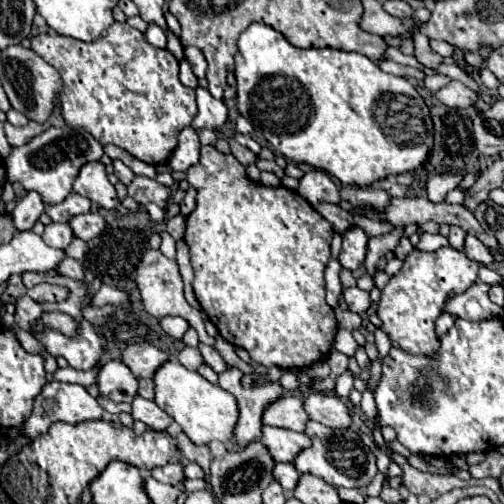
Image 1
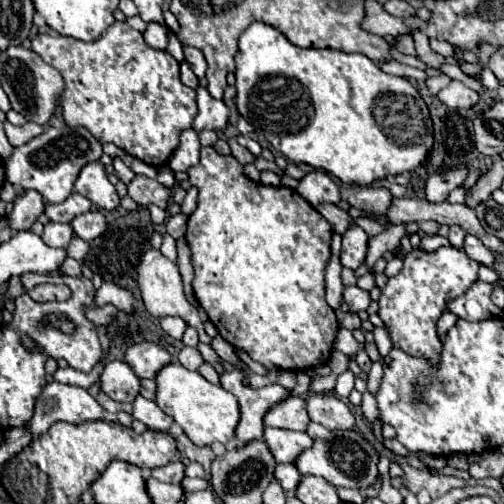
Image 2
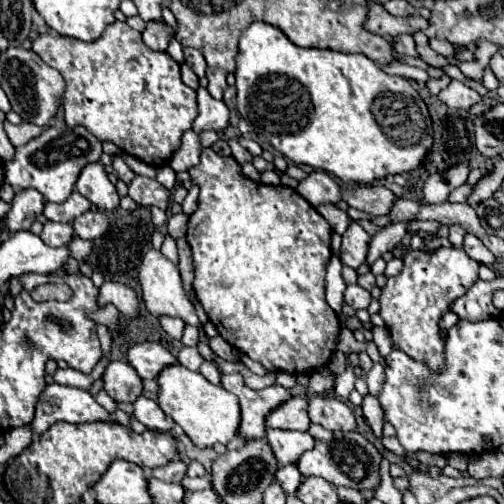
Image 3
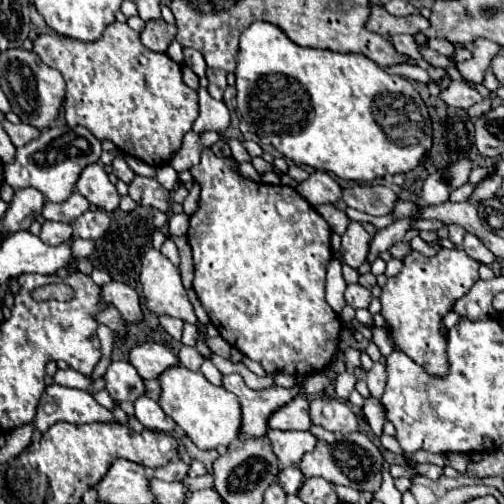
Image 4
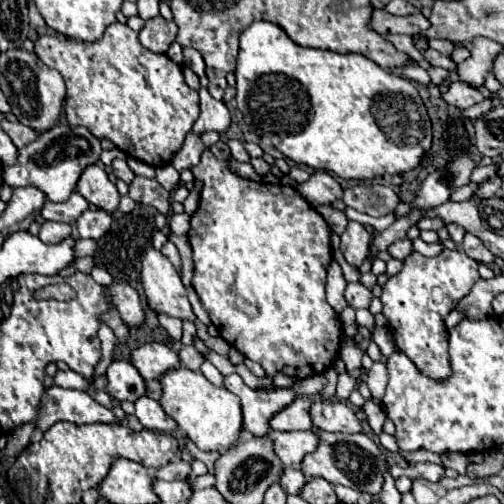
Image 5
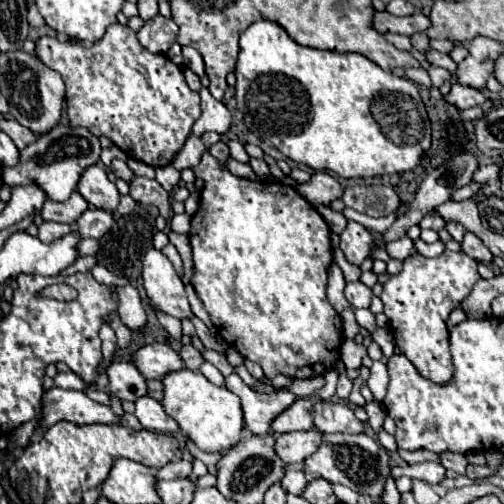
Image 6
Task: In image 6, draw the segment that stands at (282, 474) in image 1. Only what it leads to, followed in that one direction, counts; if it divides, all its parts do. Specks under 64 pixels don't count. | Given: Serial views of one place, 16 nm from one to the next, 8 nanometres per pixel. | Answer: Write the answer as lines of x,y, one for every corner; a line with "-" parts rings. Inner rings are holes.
288,468
288,470
286,470
286,476
284,476
282,482
280,482
280,486
282,486
288,494
296,494
296,496
300,496
300,494
304,492
306,484
308,484
308,480
306,480
304,472
298,470
298,468

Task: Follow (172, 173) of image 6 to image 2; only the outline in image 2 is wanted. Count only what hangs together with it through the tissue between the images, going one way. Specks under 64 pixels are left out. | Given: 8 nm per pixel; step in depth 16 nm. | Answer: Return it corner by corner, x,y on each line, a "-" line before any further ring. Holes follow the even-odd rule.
164,166
162,170
158,170
158,178
156,178
162,186
166,186
166,188
174,188
174,184
176,184
176,180
174,180
174,172
172,172
172,168
170,166

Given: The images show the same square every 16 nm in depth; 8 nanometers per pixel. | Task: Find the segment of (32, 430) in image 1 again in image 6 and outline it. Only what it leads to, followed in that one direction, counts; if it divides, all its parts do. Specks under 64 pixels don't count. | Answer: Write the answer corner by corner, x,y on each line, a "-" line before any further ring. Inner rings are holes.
54,386
42,396
40,426
46,430
60,420
72,424
118,424
120,422
120,418
112,412
110,406
86,398
84,392
62,390

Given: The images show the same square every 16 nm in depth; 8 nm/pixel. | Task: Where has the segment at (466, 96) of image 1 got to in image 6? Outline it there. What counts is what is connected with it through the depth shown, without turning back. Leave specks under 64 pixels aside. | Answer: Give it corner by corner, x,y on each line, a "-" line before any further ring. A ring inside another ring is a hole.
452,84
452,90
446,94
446,100
450,104
456,104
460,110
466,110
466,108
484,104
486,102
486,96
482,92
478,92
478,90
464,88
460,84

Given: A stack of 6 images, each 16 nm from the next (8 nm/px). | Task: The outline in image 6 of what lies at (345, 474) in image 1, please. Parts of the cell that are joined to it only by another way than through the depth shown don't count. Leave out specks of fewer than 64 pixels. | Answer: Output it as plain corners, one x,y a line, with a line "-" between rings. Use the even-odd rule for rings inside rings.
324,434
324,442
318,452
304,460
304,470
320,474
332,484
344,484
358,494
368,494
374,502
380,502
386,476
390,474
390,454
366,434

